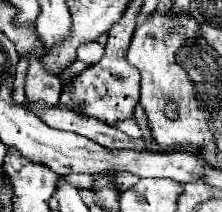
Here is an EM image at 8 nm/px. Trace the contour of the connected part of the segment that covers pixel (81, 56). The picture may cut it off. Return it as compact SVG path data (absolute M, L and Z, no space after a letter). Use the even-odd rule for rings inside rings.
M83 43L83 45L79 45L77 59L93 65L93 63L97 63L103 57L103 53L105 51L103 51L103 47L99 43Z

